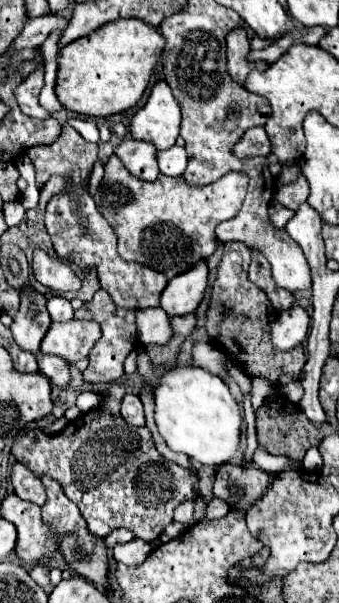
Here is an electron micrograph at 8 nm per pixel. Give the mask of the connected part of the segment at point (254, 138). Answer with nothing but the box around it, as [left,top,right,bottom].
[233,127,271,157]

